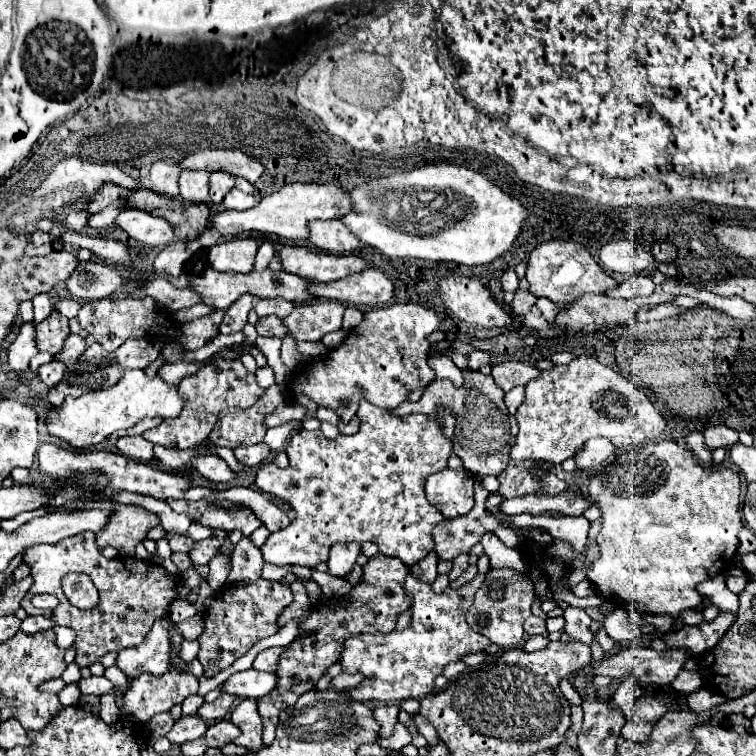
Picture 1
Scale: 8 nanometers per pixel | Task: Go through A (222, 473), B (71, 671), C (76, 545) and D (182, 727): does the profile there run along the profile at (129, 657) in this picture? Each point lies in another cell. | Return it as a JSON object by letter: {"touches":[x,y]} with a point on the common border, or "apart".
{"A":"apart","B":"apart","C":{"touches":[147,635]},"D":"apart"}

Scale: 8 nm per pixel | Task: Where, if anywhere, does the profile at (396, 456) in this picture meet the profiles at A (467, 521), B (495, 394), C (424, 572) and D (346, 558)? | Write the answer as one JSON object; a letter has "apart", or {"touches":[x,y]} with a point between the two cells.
{"A":{"touches":[432,535]},"B":{"touches":[451,446]},"C":{"touches":[421,558]},"D":{"touches":[341,542]}}

